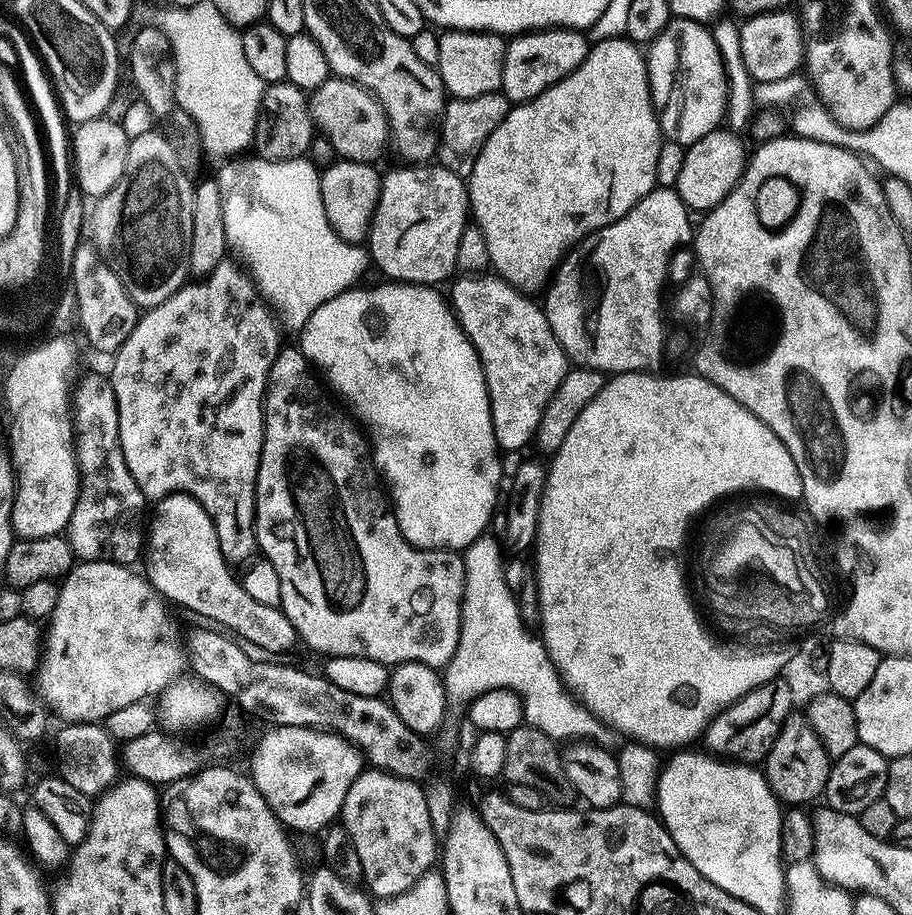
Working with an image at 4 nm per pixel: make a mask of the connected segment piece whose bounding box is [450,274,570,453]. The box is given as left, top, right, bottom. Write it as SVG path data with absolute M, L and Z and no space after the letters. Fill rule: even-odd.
M464 274L459 278L461 280L451 281L450 303L464 332L472 339L476 353L480 355L496 443L505 453L516 452L535 441L538 422L542 422L542 410L546 410L546 402L554 398L554 390L558 390L558 382L562 382L562 378L568 373L570 361L565 356L564 347L558 342L543 307L537 301L535 304L531 295L519 292L516 287L495 274Z

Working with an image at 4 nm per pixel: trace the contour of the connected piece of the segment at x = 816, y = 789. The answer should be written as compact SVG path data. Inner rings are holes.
M793 714L782 722L774 746L770 746L768 755L762 761L762 771L768 780L770 790L784 806L808 806L811 800L820 800L825 795L830 757L822 746L818 734L810 726L807 715Z

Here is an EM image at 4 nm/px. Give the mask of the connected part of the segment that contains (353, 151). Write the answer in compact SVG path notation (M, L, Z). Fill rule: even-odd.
M330 78L322 82L322 86L311 89L307 99L315 131L328 140L330 146L334 146L339 159L375 165L384 147L389 147L390 133L384 108L361 84L353 80Z

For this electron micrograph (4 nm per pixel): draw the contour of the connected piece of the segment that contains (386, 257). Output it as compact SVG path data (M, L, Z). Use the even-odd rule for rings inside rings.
M400 166L383 177L380 186L380 206L372 219L370 260L385 272L392 282L440 286L457 271L458 242L470 224L468 186L465 177L439 166Z

